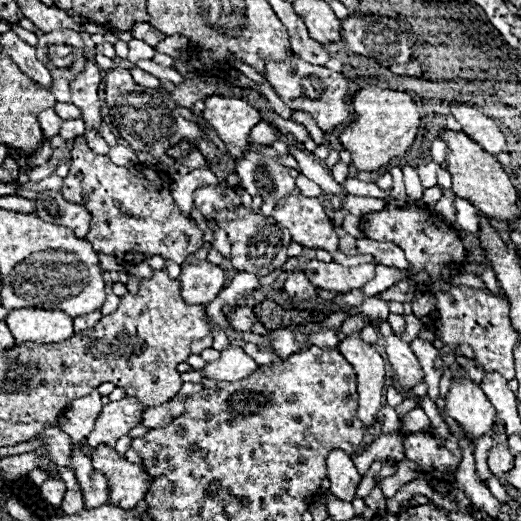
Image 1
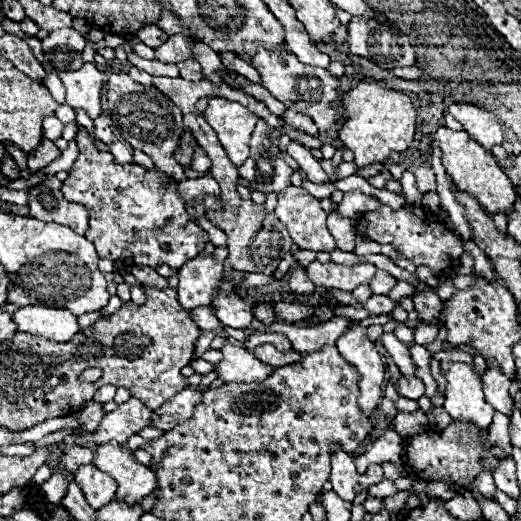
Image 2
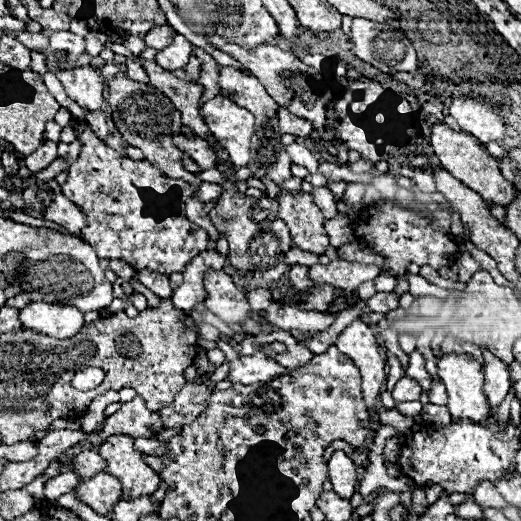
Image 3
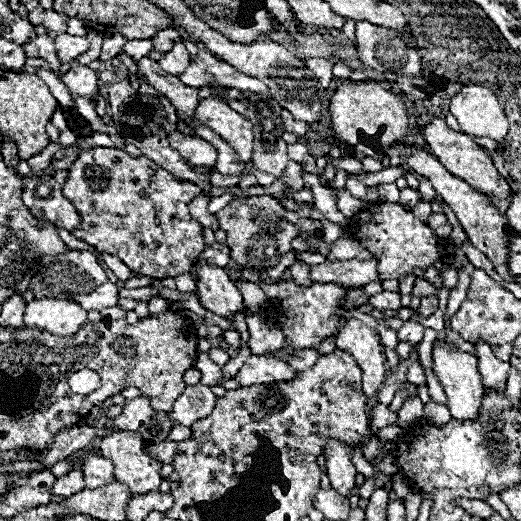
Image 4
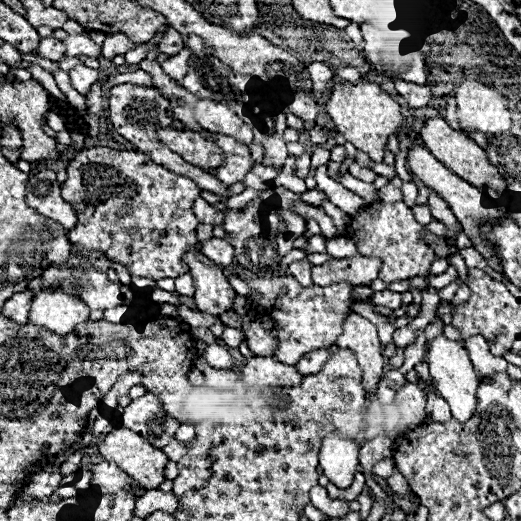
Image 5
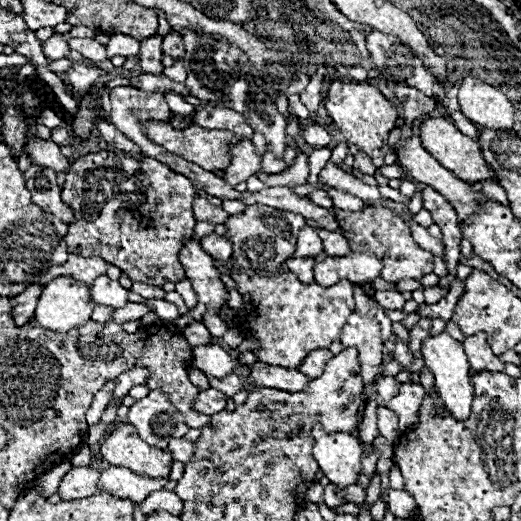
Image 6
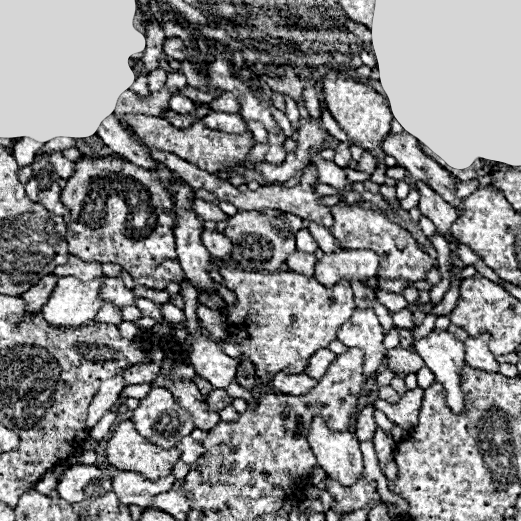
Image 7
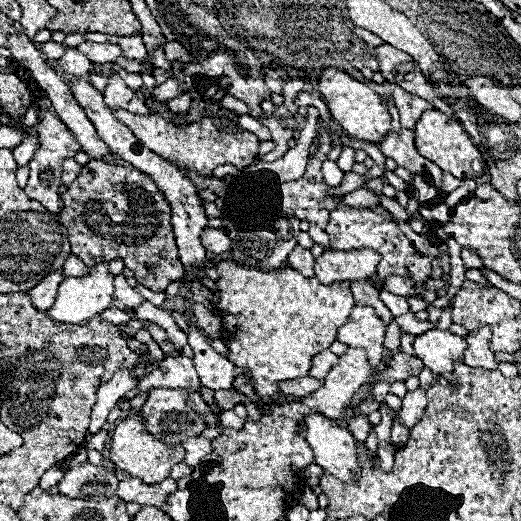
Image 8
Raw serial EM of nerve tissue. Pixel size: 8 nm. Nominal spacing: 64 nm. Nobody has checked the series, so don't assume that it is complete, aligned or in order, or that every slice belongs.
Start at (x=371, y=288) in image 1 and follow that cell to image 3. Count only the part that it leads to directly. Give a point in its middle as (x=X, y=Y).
(x=386, y=283)

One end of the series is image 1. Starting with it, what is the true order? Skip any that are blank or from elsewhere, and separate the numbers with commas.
1, 2, 3, 4, 5, 6, 7, 8

